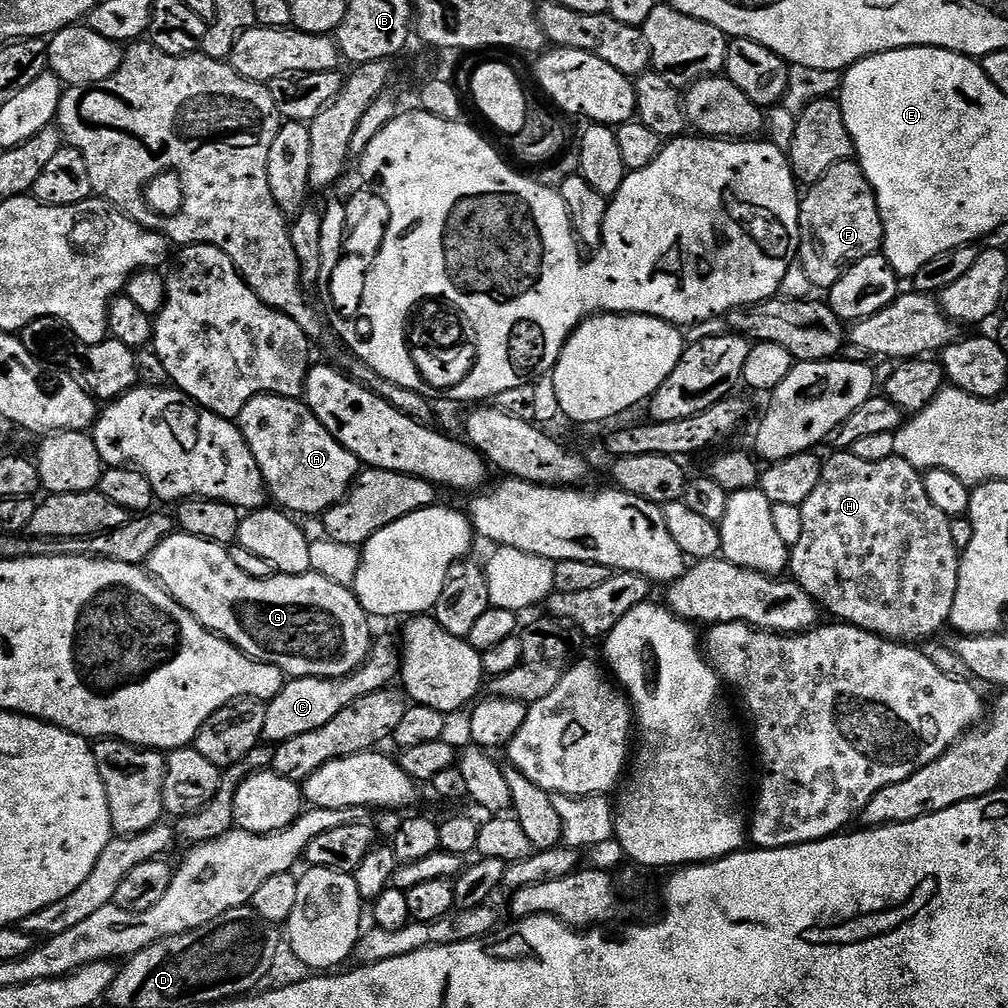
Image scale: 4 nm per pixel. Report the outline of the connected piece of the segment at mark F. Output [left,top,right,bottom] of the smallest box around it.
[798,159,884,289]

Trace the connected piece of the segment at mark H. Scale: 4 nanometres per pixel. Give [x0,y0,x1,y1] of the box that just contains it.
[790,450,961,642]

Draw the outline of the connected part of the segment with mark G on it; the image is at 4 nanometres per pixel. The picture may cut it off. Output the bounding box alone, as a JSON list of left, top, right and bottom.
[146,530,374,678]

